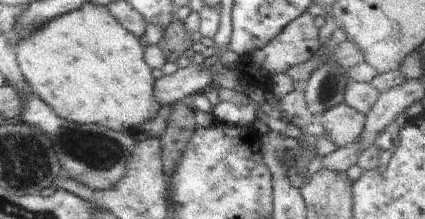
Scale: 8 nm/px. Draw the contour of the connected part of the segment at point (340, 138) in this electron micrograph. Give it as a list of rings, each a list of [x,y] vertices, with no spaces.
[[[341,103],[322,111],[319,116],[324,131],[338,148],[353,145],[359,141],[366,115]]]

